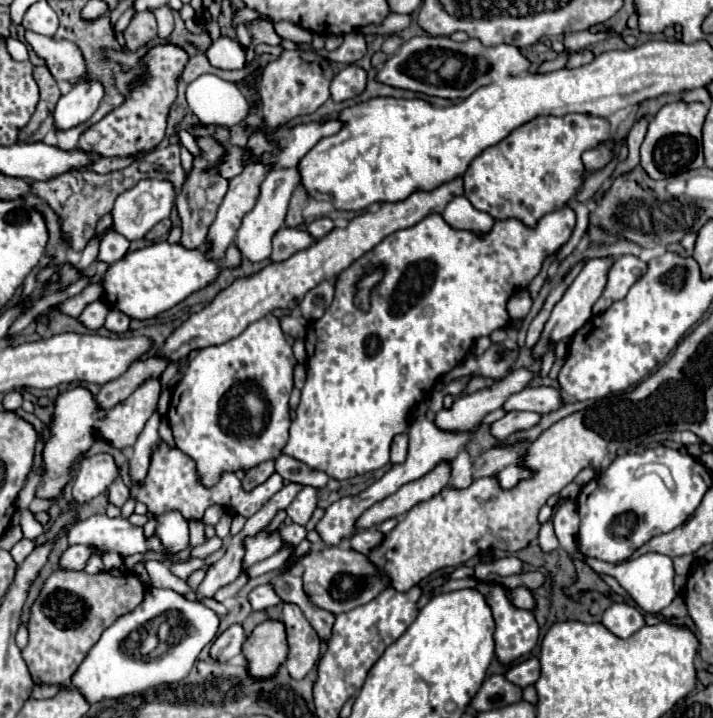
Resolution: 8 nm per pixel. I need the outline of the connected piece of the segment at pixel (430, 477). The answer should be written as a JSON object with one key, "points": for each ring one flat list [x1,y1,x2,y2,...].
{"points":[[438,464,438,468,434,468,434,472,428,472,426,476,404,484,396,494,376,502,374,506,370,506,354,524,356,530,368,530,374,528,376,524,382,524,390,518,402,516,406,514,410,508,414,508,416,504,430,500,432,496,436,496,444,486,448,486,450,480,450,464]]}

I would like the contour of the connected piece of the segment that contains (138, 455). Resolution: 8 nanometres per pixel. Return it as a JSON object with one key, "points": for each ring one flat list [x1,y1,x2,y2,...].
{"points":[[154,412,152,418,148,420,146,428,138,436,136,444,132,446,132,452,130,452,130,482,132,482,132,486,142,484,146,474,148,474,150,458,152,458,152,446,160,440,158,424,160,424,160,416,158,416,158,412]]}

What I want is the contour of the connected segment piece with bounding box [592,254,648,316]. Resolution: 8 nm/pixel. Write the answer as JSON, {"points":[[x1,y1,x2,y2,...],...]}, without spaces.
{"points":[[626,254,626,256,616,258,616,262,614,262,614,266,610,268,610,274,608,274,606,290,604,290,604,294,598,298,598,302,594,304,592,314,598,316,598,314,602,314,614,300,622,300,622,296,628,294,630,286,632,286,646,270,648,270,648,264,642,262,640,258,632,256,632,254]]}

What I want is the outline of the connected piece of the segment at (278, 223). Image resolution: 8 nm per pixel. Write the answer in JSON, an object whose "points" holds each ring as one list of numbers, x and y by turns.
{"points":[[296,166,284,168,284,170,270,170,270,172,266,174,266,178,262,180,256,206,242,218,240,230,238,230,238,234,236,234,236,244,238,244,240,252,242,252,248,260,260,262,260,260,266,260,266,258,270,256,272,236,284,226,288,202,290,202,290,196,292,196,292,192,294,192,294,188,298,186,298,182,300,182,300,172,298,172]]}

